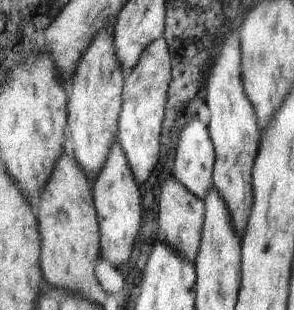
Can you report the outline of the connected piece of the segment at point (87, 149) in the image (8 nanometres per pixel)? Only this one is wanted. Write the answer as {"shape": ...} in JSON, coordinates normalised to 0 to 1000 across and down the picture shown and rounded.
{"shape":[[[381,90],[340,103],[279,181],[255,242],[224,268],[231,300],[231,429],[238,474],[279,545],[316,581],[364,529],[405,435],[429,242],[391,174]]]}

